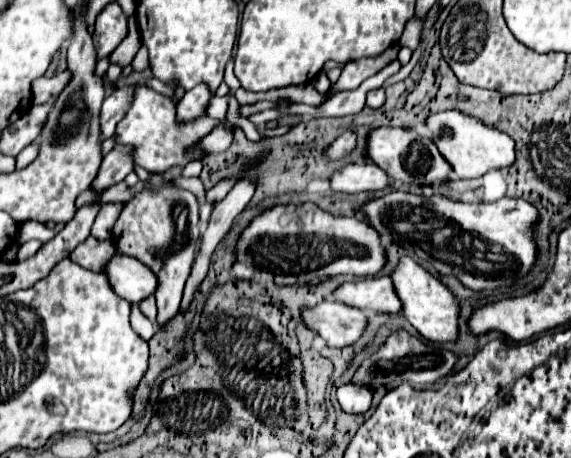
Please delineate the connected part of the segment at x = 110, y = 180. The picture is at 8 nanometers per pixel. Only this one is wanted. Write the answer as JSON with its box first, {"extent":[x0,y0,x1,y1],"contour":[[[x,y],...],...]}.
{"extent":[92,144,134,190],"contour":[[[118,144],[116,146],[116,158],[104,158],[104,164],[100,166],[100,176],[96,176],[96,184],[92,188],[104,190],[116,182],[122,182],[130,172],[134,172],[134,156],[132,146]]]}

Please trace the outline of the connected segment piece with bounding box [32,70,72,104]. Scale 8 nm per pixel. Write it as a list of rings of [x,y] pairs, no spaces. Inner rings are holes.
[[[68,70],[58,72],[52,78],[38,78],[36,84],[32,84],[34,104],[44,104],[44,102],[60,96],[60,92],[68,86],[68,80],[72,80],[72,72],[68,72]]]

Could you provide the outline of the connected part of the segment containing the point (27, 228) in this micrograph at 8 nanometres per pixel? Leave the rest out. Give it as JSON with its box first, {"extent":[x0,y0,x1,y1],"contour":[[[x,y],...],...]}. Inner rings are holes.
{"extent":[20,220,64,244],"contour":[[[28,220],[28,222],[22,222],[20,224],[20,244],[28,242],[28,240],[40,240],[40,242],[48,242],[50,238],[56,236],[56,232],[62,228],[64,224],[58,224],[56,230],[48,230],[42,222],[34,222],[34,220]]]}

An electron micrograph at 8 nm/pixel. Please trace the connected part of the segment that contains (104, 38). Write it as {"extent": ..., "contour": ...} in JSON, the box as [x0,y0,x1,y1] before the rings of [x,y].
{"extent":[94,4,128,60],"contour":[[[108,4],[104,12],[96,18],[96,28],[94,28],[94,48],[96,48],[96,58],[102,60],[110,56],[116,46],[128,36],[128,24],[122,8],[118,4]]]}

